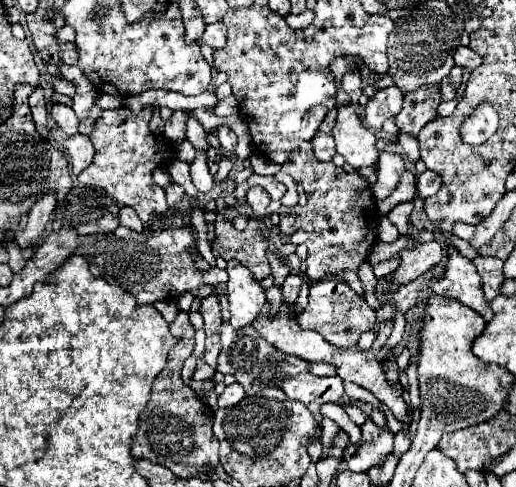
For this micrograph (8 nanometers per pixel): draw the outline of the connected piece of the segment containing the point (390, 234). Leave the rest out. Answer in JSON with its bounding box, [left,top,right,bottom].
[378,216,398,242]

